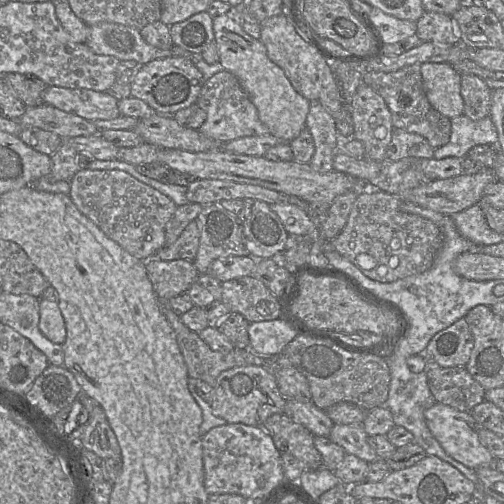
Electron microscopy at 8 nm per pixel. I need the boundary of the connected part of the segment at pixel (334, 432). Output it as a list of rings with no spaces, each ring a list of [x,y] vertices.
[[[363,423],[334,424],[328,438],[341,446],[346,454],[355,455],[367,463],[378,459],[374,449],[368,443],[368,435]]]

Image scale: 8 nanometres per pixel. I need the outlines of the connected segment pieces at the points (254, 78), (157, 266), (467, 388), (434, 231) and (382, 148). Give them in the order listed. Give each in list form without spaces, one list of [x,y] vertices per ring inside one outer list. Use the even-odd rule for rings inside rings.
[[[216,16],[212,18],[212,25],[214,42],[223,69],[237,78],[269,133],[290,143],[306,128],[310,102],[293,88],[284,71],[269,59],[261,40],[248,35],[232,16]]]
[[[155,257],[146,261],[146,273],[158,298],[169,300],[173,297],[186,294],[199,275],[192,262],[181,259],[163,261]]]
[[[428,364],[426,374],[428,387],[437,403],[470,413],[485,400],[486,390],[470,375],[466,367]]]
[[[366,184],[366,190],[358,195],[344,228],[329,240],[330,248],[378,282],[393,282],[428,270],[441,245],[439,227],[420,215],[402,211],[402,200],[397,195],[373,192],[372,186]]]
[[[362,84],[350,103],[353,137],[365,147],[365,157],[382,161],[392,138],[391,113],[384,99],[371,87]]]

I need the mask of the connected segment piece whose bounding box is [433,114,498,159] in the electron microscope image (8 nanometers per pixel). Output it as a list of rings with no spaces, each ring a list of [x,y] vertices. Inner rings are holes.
[[[462,114],[451,118],[450,121],[449,141],[444,146],[434,150],[433,158],[435,159],[446,157],[462,159],[476,145],[498,143],[497,129],[490,116],[473,121]]]

